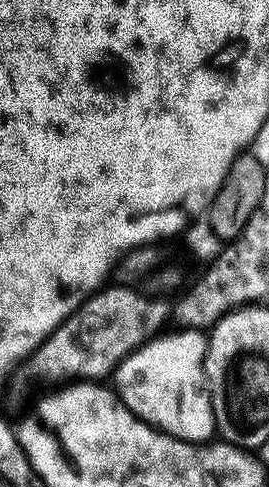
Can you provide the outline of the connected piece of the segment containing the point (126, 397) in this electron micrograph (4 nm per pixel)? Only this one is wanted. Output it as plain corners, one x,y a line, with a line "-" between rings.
175,329
172,335
166,333
152,337
126,355
113,372
114,390
119,399
141,421
151,427
158,427
174,439
183,439
187,443
206,443
216,434
215,414
211,404
211,394
207,388
207,374
203,362
207,356
208,336
199,329

